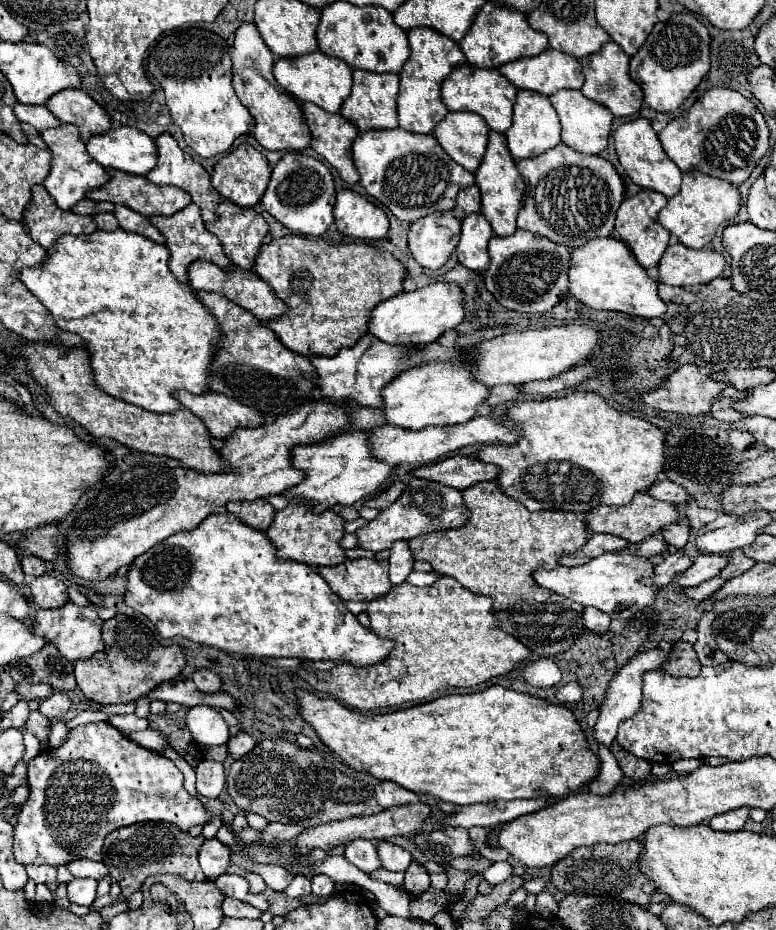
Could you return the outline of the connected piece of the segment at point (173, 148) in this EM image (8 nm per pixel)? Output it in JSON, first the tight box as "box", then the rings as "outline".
{"box":[146,134,220,224],"outline":[[[160,134],[156,138],[156,146],[158,146],[158,164],[152,172],[148,172],[146,178],[158,186],[178,186],[178,188],[186,190],[192,196],[192,202],[200,206],[204,222],[210,224],[212,220],[216,220],[216,206],[220,202],[220,196],[210,186],[210,176],[202,168],[202,164],[198,164],[190,154],[186,154],[170,134]]]}

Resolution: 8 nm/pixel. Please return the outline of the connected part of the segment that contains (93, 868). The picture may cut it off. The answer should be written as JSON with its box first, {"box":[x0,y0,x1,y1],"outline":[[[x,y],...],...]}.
{"box":[66,860,108,878],"outline":[[[74,860],[72,864],[66,864],[66,868],[70,870],[70,874],[74,878],[102,878],[104,874],[108,874],[106,866],[102,862],[94,862],[94,860]]]}

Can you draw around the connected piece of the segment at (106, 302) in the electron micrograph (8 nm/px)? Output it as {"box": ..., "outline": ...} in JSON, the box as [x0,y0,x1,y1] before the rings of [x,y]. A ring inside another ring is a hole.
{"box":[20,228,224,412],"outline":[[[118,228],[116,232],[106,232],[106,230],[96,230],[94,234],[86,236],[62,236],[54,248],[48,250],[48,260],[38,266],[38,268],[24,268],[20,274],[20,280],[26,284],[28,290],[32,290],[32,294],[38,296],[38,300],[42,300],[46,304],[46,308],[50,310],[54,322],[58,324],[60,330],[64,332],[74,332],[80,338],[84,338],[88,342],[88,352],[92,358],[92,368],[94,368],[94,376],[96,376],[96,384],[108,392],[110,396],[116,396],[124,402],[130,402],[134,406],[140,406],[144,410],[150,412],[176,412],[180,408],[184,408],[180,404],[180,400],[176,400],[172,394],[178,390],[188,390],[192,394],[204,394],[208,392],[208,372],[212,368],[212,360],[216,356],[216,348],[220,348],[220,340],[224,338],[224,334],[220,332],[220,324],[216,324],[216,318],[212,316],[212,312],[208,312],[208,308],[204,308],[204,304],[196,298],[196,292],[190,288],[190,284],[176,280],[176,276],[172,276],[170,268],[168,268],[168,260],[170,260],[170,252],[166,246],[160,246],[140,234],[132,234],[126,232],[122,228]]]}

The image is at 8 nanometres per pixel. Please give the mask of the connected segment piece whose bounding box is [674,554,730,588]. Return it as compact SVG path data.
M700 554L700 556L696 556L694 564L686 572L682 572L680 576L676 576L674 582L678 582L684 588L686 586L698 586L698 584L702 584L702 582L718 576L728 566L728 560L730 560L728 554L726 556Z

